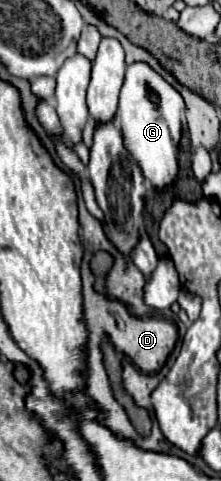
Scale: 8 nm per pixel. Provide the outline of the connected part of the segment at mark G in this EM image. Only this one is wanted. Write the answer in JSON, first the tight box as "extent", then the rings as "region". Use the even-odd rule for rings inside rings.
{"extent":[116,62,187,188],"region":[[[146,62],[126,66],[126,80],[120,90],[120,106],[116,118],[120,122],[130,154],[138,158],[142,174],[156,186],[164,188],[178,174],[178,142],[187,125],[182,96]]]}

